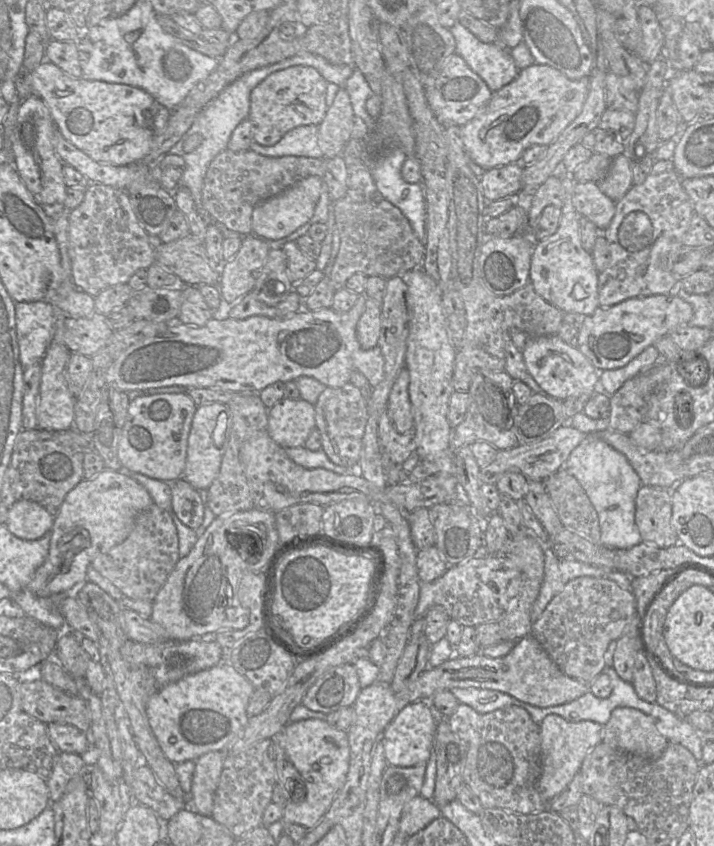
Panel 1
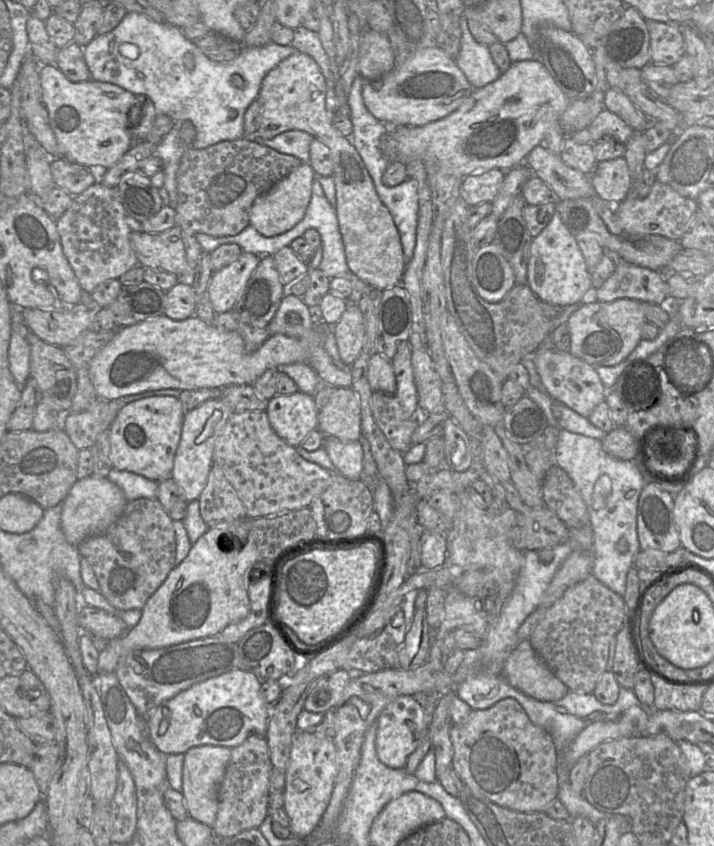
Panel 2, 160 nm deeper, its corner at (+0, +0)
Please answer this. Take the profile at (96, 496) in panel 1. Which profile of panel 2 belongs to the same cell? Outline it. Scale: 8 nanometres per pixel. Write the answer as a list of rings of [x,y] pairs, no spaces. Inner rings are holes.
[[[89,476],[77,480],[62,502],[61,530],[71,545],[107,532],[120,518],[128,501],[122,490],[108,478]]]

